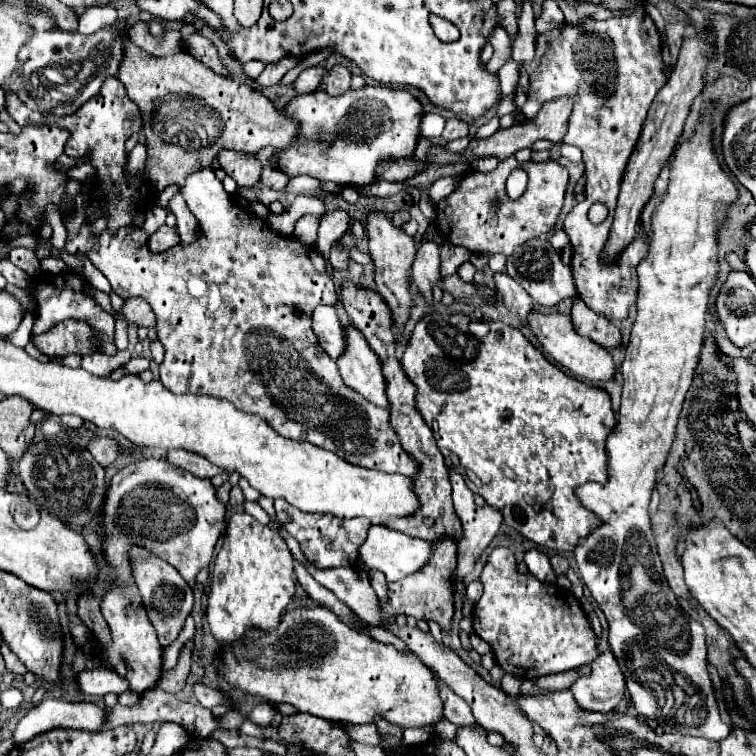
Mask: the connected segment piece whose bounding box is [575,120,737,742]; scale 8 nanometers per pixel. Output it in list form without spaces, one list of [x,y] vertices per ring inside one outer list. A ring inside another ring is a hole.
[[[699,122],[693,134],[681,142],[671,160],[671,180],[665,196],[653,196],[643,212],[641,224],[651,240],[647,258],[637,266],[639,276],[639,300],[637,318],[631,330],[631,340],[627,344],[627,354],[621,364],[623,394],[615,432],[607,438],[609,454],[609,480],[607,484],[587,482],[577,488],[577,496],[587,510],[591,510],[603,526],[597,528],[589,538],[581,540],[575,548],[577,566],[581,580],[589,588],[591,596],[597,600],[609,622],[609,646],[611,652],[619,652],[621,670],[625,676],[627,690],[633,698],[635,710],[641,716],[653,718],[665,732],[689,734],[707,740],[723,740],[731,728],[719,716],[719,704],[707,674],[707,648],[703,626],[685,614],[667,586],[663,576],[661,560],[657,556],[657,544],[651,534],[649,522],[649,500],[655,486],[655,470],[665,464],[667,452],[675,438],[675,426],[681,412],[683,398],[691,386],[693,372],[703,346],[705,318],[709,306],[709,288],[713,286],[719,266],[717,266],[717,212],[715,204],[721,202],[723,210],[735,202],[737,190],[731,178],[721,170],[713,150],[711,150],[711,126],[709,122]]]

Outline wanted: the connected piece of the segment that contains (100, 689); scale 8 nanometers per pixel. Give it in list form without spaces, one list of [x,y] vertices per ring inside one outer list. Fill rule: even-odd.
[[[97,666],[93,670],[85,670],[77,674],[77,688],[81,694],[89,696],[105,696],[109,692],[121,694],[129,690],[129,684],[119,678],[119,674],[111,670],[103,670],[103,666]]]

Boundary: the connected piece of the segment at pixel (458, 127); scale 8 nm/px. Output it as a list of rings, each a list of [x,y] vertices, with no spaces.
[[[449,118],[447,120],[447,124],[445,124],[445,130],[443,130],[443,134],[441,134],[441,138],[443,140],[457,140],[457,138],[463,138],[463,136],[467,136],[467,124],[463,122],[463,120],[459,120],[459,118]]]

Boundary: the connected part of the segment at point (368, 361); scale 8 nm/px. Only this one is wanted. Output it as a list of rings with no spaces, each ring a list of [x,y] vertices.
[[[345,326],[345,334],[347,346],[337,358],[343,382],[375,406],[389,406],[379,356],[371,350],[371,346],[367,346],[367,340],[359,334],[359,330],[355,330],[355,326]]]

